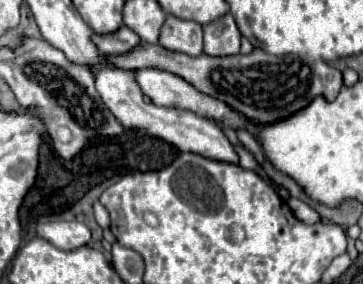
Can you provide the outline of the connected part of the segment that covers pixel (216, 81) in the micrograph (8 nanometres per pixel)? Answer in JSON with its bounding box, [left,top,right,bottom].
[107,43,343,123]

